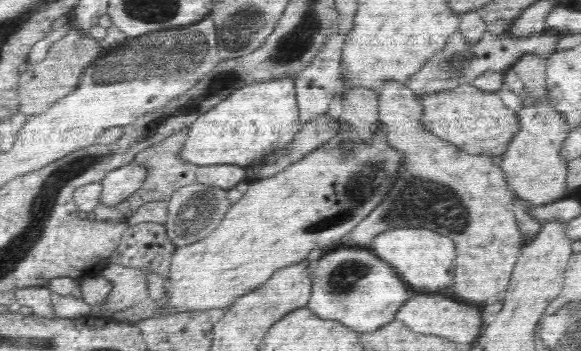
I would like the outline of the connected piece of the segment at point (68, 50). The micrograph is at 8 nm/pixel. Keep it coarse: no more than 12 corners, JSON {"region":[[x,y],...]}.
{"region":[[79,28],[20,74],[21,112],[43,114],[127,36]]}

